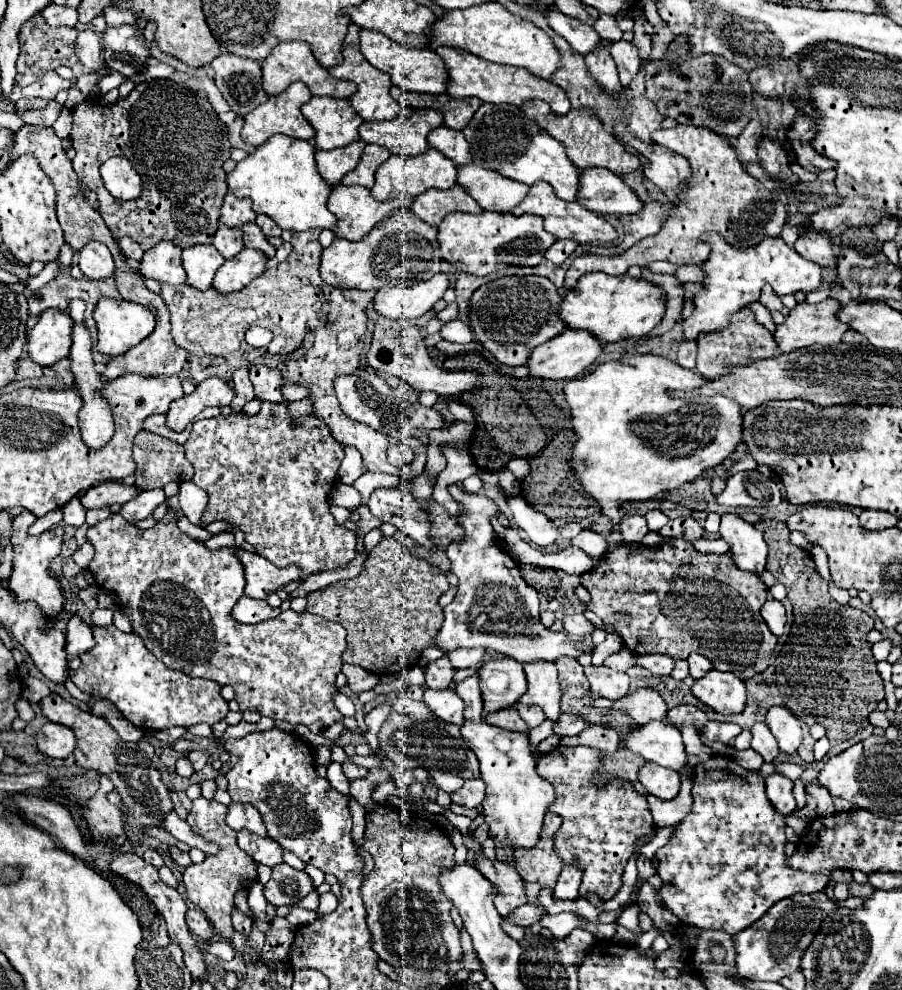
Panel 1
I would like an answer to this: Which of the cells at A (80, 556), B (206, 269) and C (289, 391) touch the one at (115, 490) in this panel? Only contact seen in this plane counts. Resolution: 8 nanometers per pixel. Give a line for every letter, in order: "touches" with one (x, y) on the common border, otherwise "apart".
A: apart
B: apart
C: apart

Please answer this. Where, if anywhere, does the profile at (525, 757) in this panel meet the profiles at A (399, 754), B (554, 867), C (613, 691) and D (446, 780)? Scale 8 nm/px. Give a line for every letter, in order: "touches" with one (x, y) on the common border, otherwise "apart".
A: touches (467, 744)
B: touches (540, 835)
C: apart
D: apart

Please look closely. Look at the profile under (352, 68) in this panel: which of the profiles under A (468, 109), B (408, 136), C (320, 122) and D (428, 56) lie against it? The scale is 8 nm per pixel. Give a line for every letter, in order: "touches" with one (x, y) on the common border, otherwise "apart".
A: touches (395, 99)
B: touches (384, 120)
C: touches (355, 110)
D: touches (370, 62)

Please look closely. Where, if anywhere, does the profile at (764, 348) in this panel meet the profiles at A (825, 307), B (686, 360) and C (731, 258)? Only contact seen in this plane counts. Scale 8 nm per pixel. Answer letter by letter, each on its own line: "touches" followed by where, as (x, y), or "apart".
A: touches (775, 342)
B: touches (696, 354)
C: touches (722, 328)

